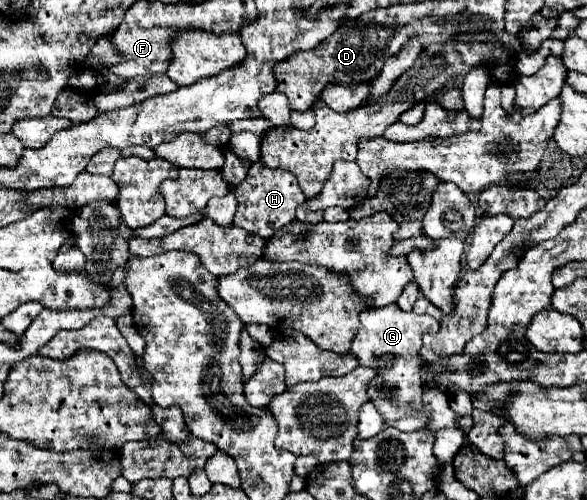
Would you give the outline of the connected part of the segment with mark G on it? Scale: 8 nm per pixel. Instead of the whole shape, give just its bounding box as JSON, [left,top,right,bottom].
[350,303,466,467]

